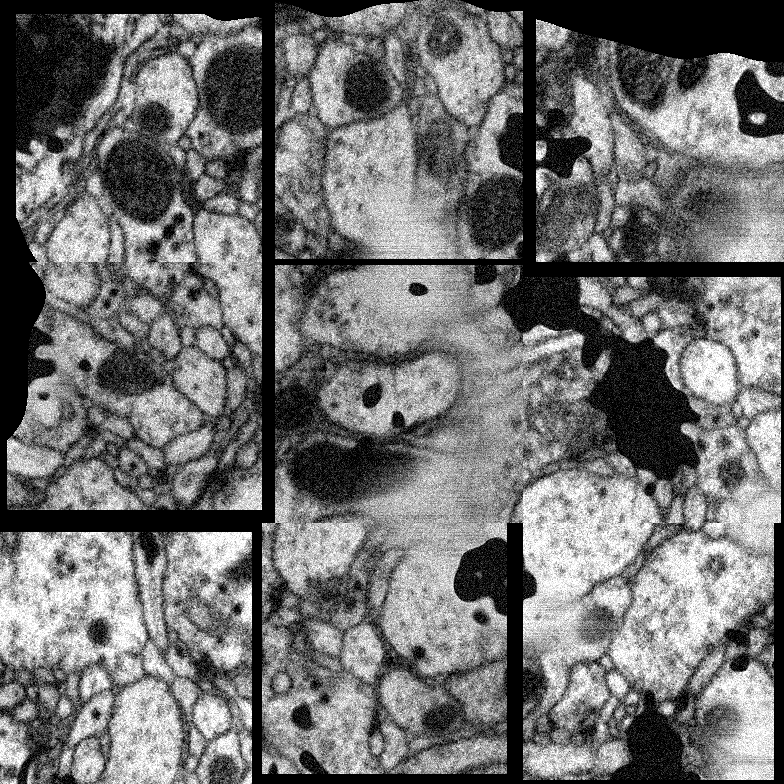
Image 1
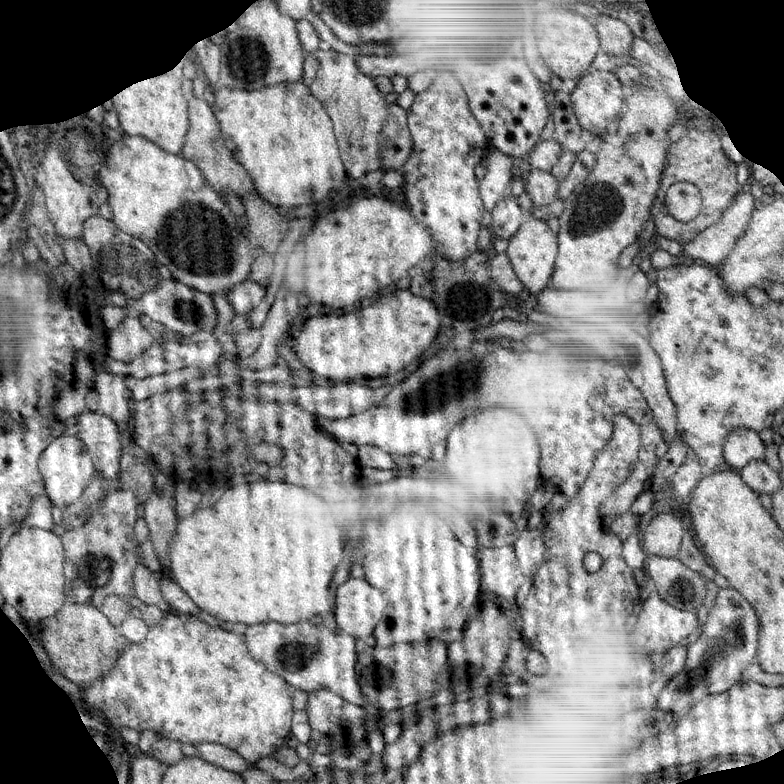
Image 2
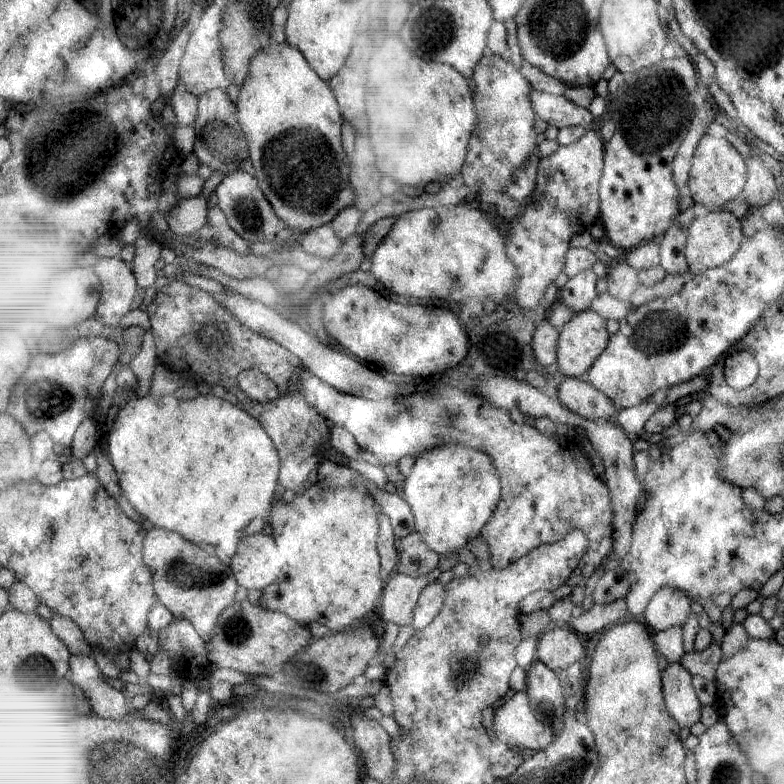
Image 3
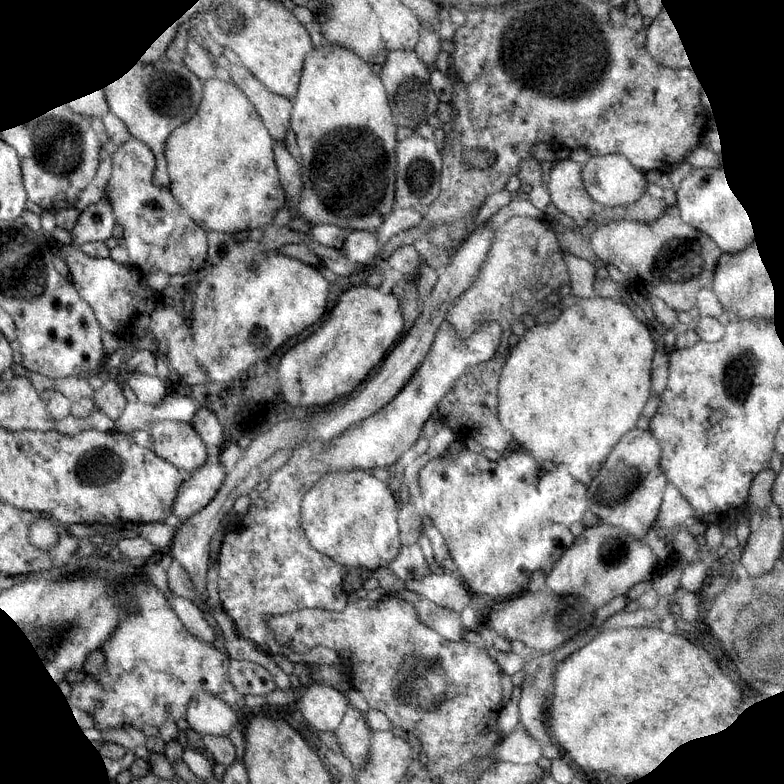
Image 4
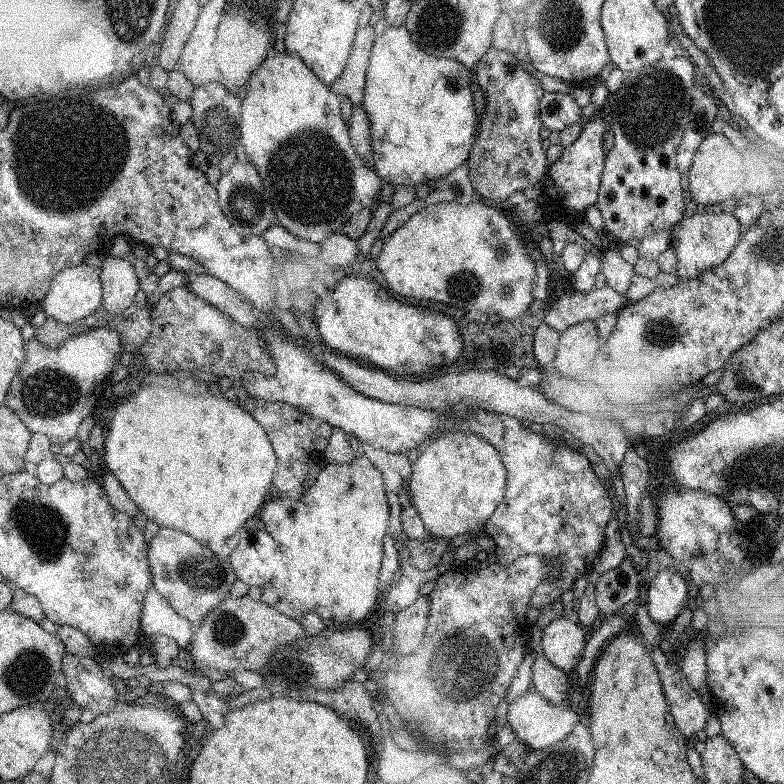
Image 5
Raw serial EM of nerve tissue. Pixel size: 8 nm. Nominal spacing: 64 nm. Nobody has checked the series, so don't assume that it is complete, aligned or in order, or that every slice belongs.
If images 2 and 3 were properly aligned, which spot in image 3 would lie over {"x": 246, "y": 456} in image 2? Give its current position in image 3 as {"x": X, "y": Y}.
{"x": 233, "y": 377}

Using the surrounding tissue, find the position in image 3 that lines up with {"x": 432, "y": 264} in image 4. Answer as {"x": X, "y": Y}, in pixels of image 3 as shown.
{"x": 272, "y": 293}

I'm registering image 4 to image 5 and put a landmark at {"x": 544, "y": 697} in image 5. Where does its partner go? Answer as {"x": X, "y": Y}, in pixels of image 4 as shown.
{"x": 360, "y": 745}

